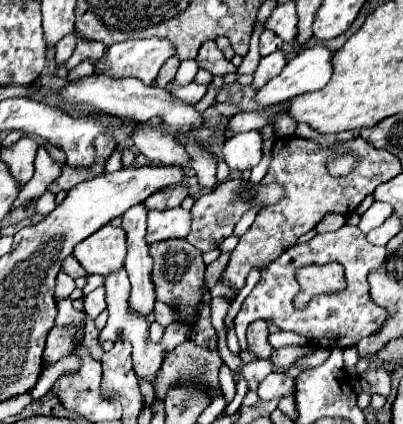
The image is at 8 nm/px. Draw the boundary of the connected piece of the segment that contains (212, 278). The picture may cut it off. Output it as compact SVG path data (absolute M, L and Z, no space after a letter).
M222 252L220 258L206 268L206 284L208 284L208 288L212 288L212 286L218 282L220 274L222 274L222 272L226 270L226 266L228 266L228 260L230 260L230 252Z

